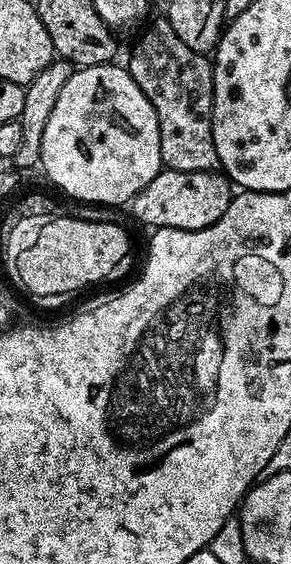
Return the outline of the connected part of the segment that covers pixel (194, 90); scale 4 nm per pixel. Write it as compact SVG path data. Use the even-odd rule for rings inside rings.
M167 18L156 19L140 35L140 40L132 47L128 55L126 69L134 77L138 89L146 93L146 101L154 105L154 113L158 117L160 130L160 148L162 149L162 164L169 171L215 171L220 167L218 149L214 149L212 136L212 106L214 105L214 73L212 59L203 51L190 49L190 45L182 42L182 37L174 33Z

